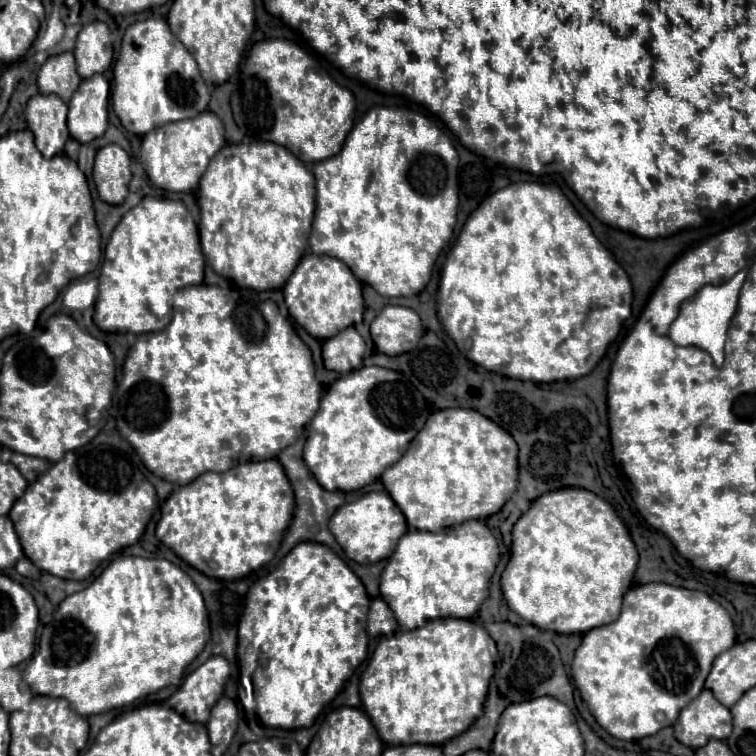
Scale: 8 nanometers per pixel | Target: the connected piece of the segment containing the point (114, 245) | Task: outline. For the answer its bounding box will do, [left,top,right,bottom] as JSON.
[94,196,204,332]

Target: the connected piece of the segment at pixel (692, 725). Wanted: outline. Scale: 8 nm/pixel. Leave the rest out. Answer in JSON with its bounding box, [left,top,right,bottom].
[674,690,732,748]

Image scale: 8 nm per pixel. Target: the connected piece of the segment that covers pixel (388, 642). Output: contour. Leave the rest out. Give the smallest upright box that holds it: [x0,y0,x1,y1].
[360,618,497,746]

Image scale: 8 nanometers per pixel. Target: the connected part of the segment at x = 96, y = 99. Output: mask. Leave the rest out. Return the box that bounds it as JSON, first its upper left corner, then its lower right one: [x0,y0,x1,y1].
[68,74,110,142]

